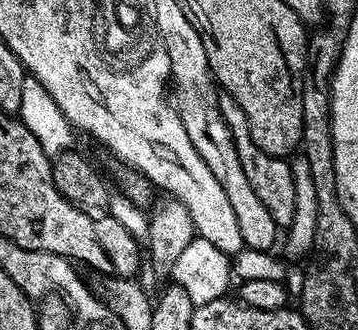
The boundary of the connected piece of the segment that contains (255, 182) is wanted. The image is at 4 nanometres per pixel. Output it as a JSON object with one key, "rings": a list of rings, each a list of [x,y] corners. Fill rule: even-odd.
{"rings":[[[221,93],[218,94],[217,100],[223,121],[231,129],[235,149],[239,149],[239,162],[243,165],[243,173],[247,173],[247,181],[251,181],[251,189],[255,189],[259,201],[267,205],[267,213],[271,213],[278,228],[288,229],[295,216],[295,178],[292,177],[290,160],[280,155],[263,153],[263,149],[255,145],[255,137],[251,137],[251,125],[247,121],[247,113],[243,113],[235,97]]]}

